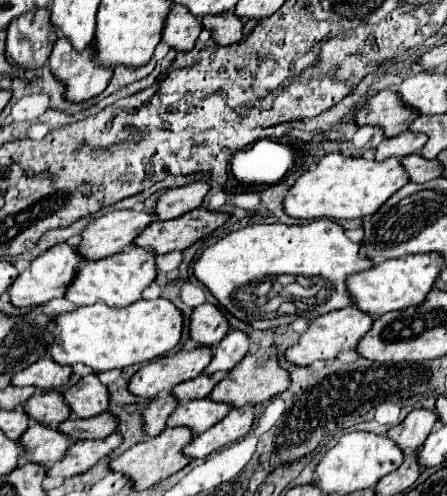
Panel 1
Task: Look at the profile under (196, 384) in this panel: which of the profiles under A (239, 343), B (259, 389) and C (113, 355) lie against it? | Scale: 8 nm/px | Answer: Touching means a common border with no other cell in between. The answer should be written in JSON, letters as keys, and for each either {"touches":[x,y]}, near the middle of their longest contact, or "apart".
{"A":{"touches":[215,371]},"B":{"touches":[218,382]},"C":"apart"}

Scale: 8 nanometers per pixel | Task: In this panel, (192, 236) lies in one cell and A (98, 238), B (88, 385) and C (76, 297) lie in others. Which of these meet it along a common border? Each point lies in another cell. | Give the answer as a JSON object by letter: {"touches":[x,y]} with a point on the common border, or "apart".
{"A":{"touches":[142,231]},"B":"apart","C":{"touches":[146,248]}}

